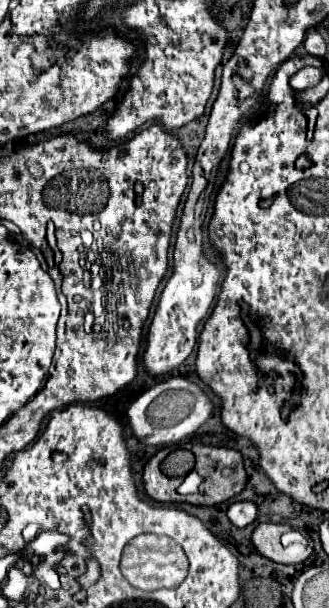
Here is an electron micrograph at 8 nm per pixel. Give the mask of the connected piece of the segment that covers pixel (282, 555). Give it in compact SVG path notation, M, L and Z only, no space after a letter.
M259 523L257 529L253 531L253 545L255 549L265 555L267 559L275 561L275 563L285 563L285 565L291 565L291 563L301 563L305 561L313 549L309 545L301 547L301 549L295 549L295 547L283 547L281 545L281 535L285 531L289 531L291 527L289 525L275 525L275 523Z

